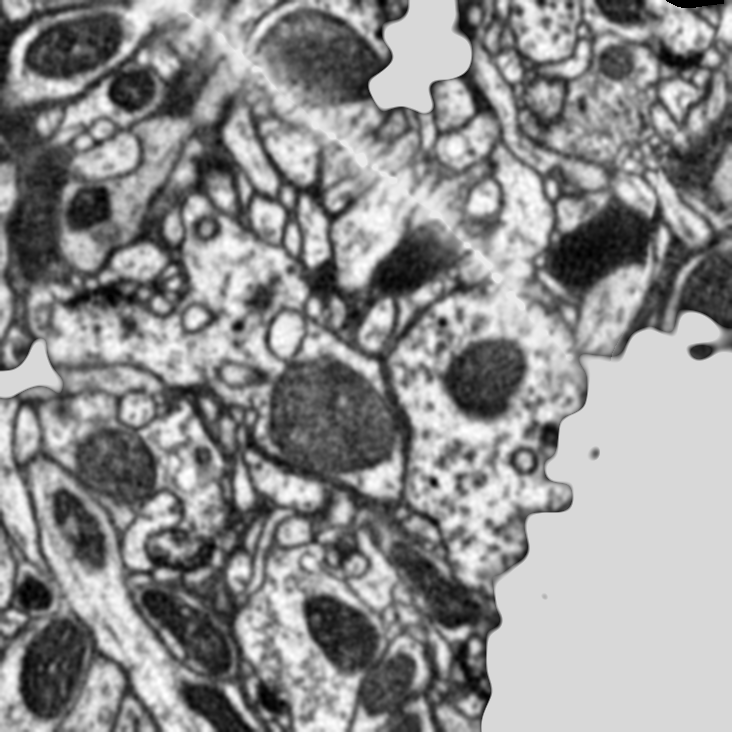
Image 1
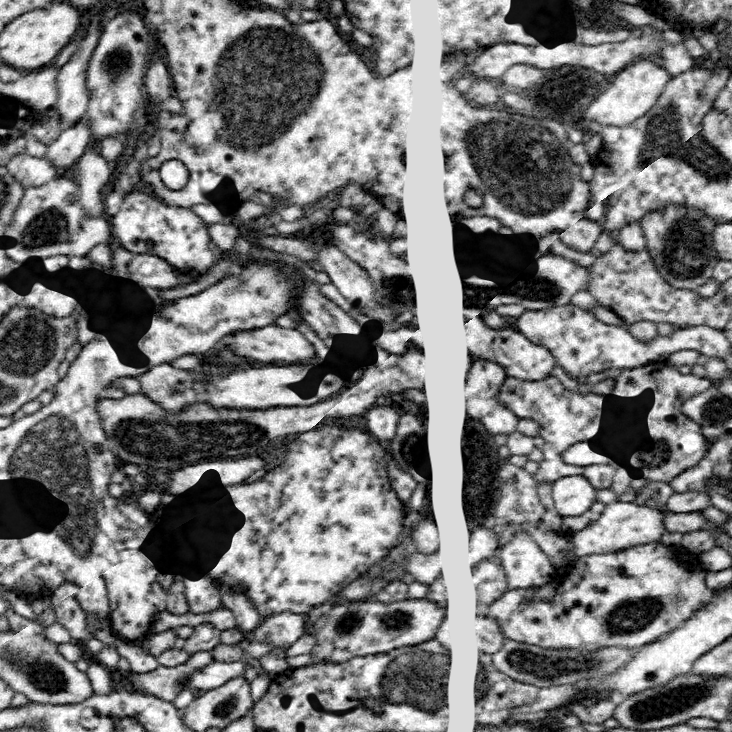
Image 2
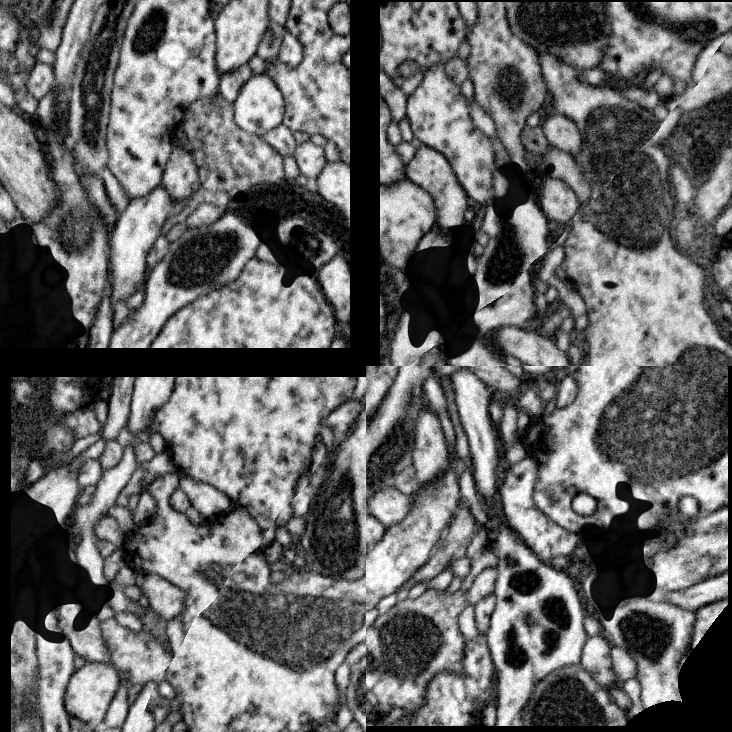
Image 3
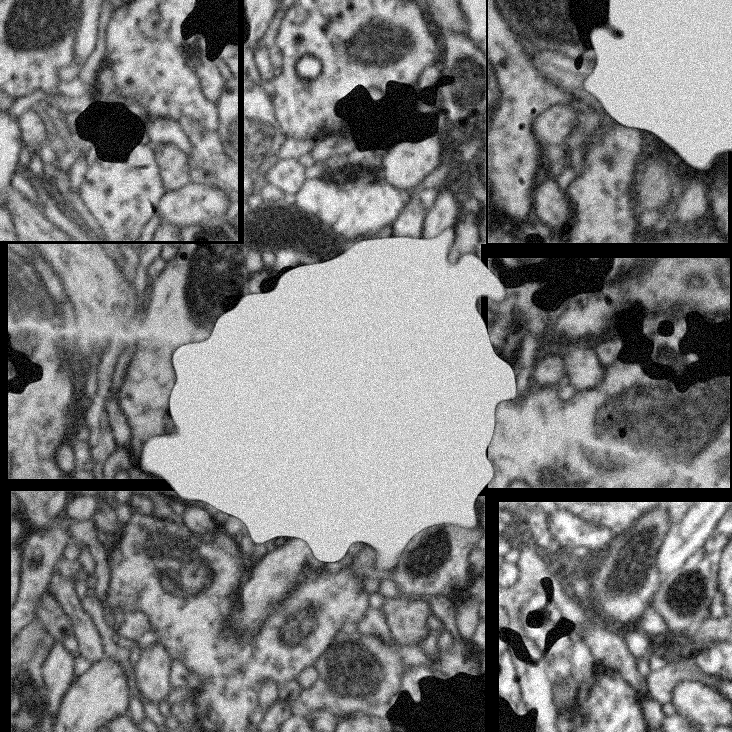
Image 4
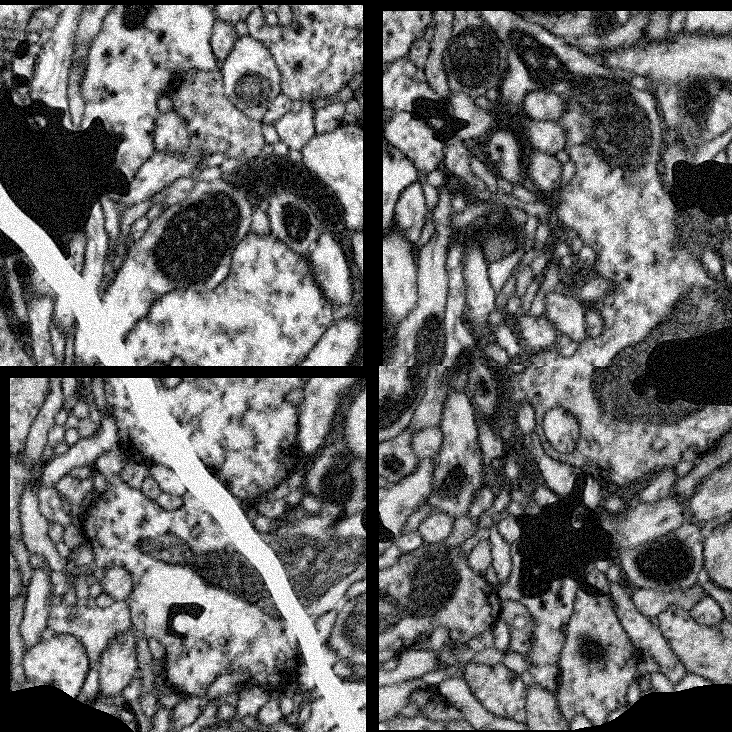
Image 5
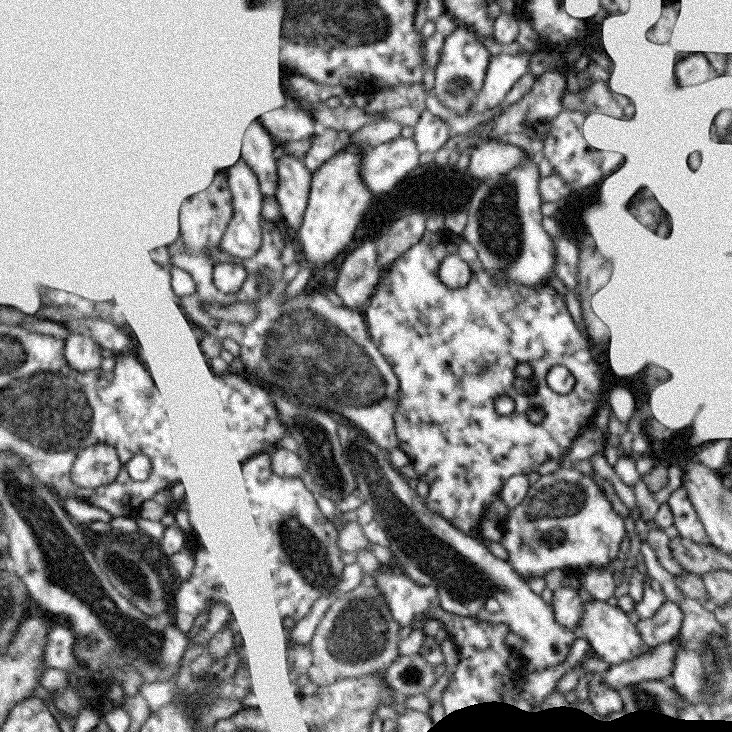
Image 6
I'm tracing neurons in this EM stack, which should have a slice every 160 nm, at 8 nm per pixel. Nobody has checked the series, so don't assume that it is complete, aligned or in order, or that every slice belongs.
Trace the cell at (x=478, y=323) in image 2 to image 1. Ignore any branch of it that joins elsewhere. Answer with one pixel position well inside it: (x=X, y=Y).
(x=297, y=160)

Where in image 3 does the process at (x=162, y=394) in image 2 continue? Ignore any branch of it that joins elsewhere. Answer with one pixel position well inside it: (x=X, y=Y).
(x=390, y=507)

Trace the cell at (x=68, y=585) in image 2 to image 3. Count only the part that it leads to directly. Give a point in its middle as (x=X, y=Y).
(x=167, y=602)

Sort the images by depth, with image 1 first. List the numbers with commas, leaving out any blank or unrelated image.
1, 6, 4, 5, 3, 2

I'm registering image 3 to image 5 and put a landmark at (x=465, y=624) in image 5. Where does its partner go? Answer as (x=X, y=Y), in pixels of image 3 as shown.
(x=443, y=691)

